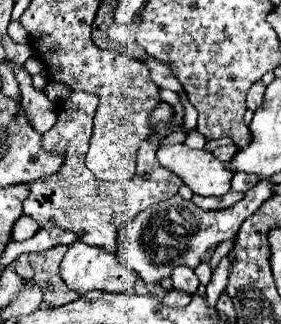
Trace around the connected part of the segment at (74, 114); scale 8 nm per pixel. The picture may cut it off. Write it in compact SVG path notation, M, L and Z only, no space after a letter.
M71 91L69 99L57 105L57 123L41 135L41 145L45 151L53 151L53 155L63 157L61 171L57 171L57 175L49 175L49 179L29 183L29 197L23 203L23 215L35 219L39 227L45 227L45 223L55 223L59 229L73 231L87 245L115 251L117 227L129 223L139 211L177 195L181 179L157 163L155 153L159 151L163 139L151 141L151 137L147 137L139 147L137 173L133 179L121 183L97 181L97 177L85 167L87 141L91 137L95 109L97 95L85 91Z

